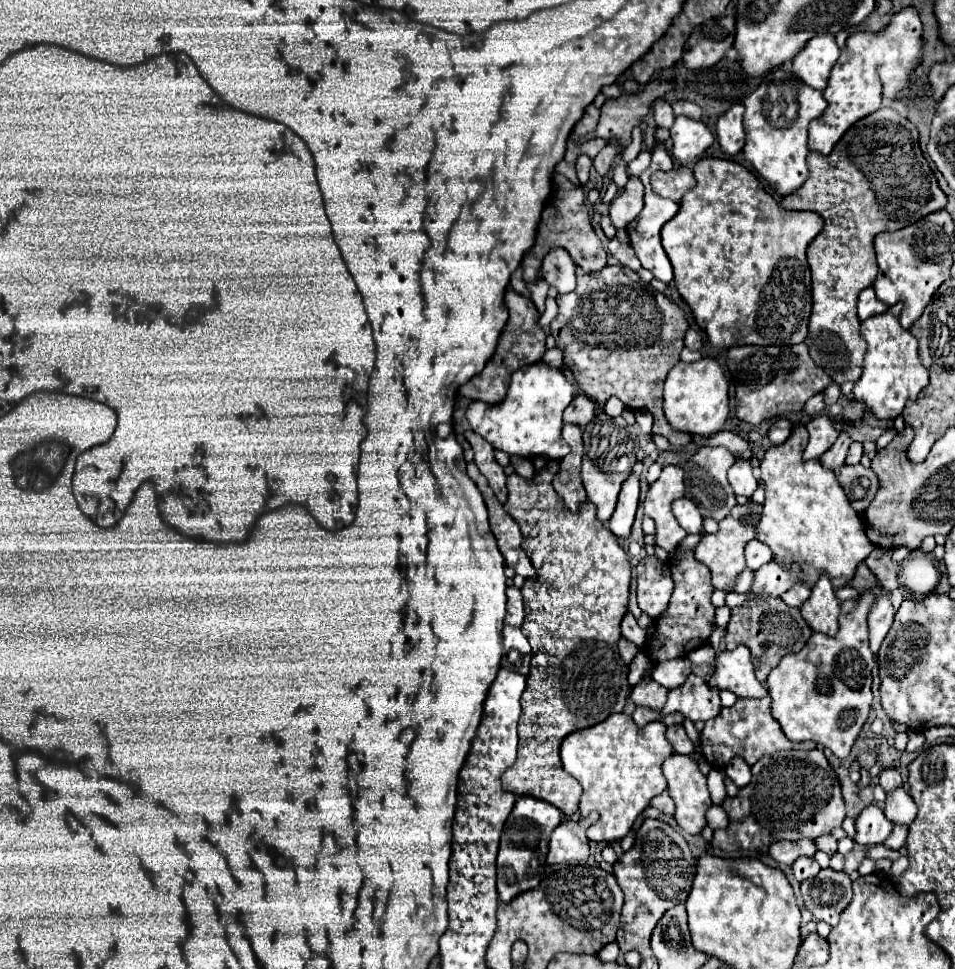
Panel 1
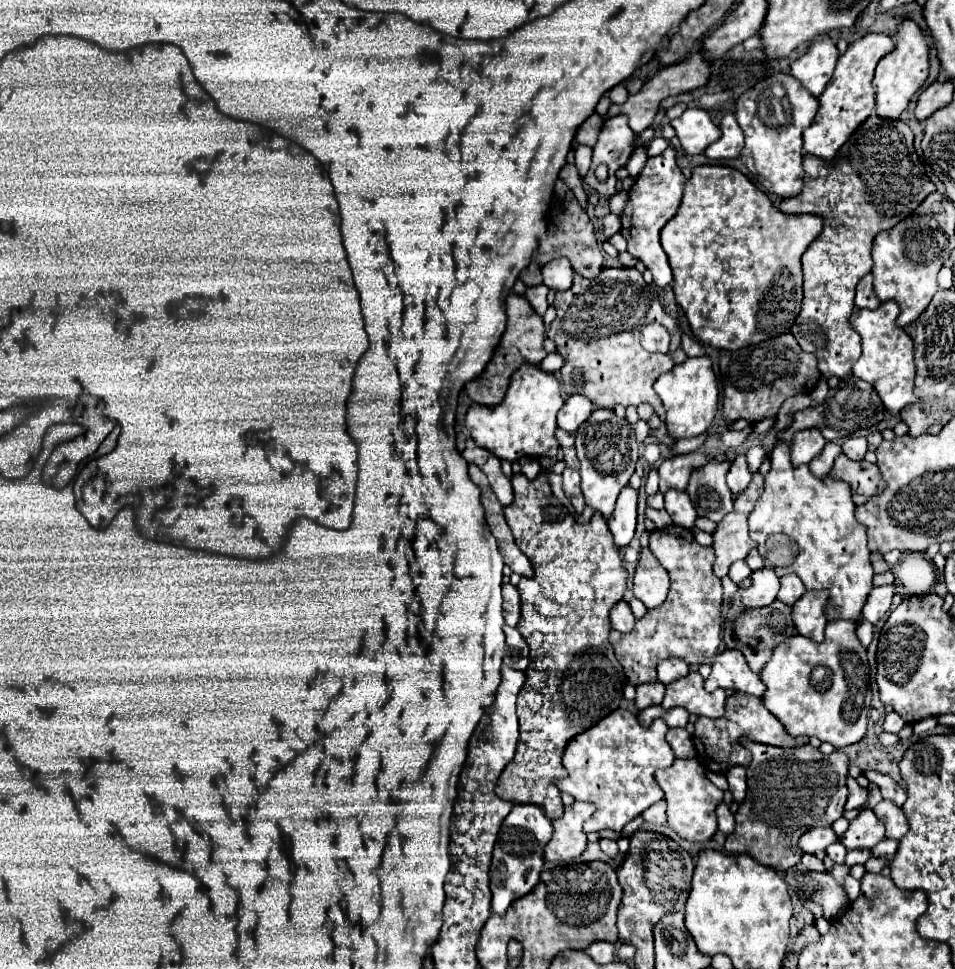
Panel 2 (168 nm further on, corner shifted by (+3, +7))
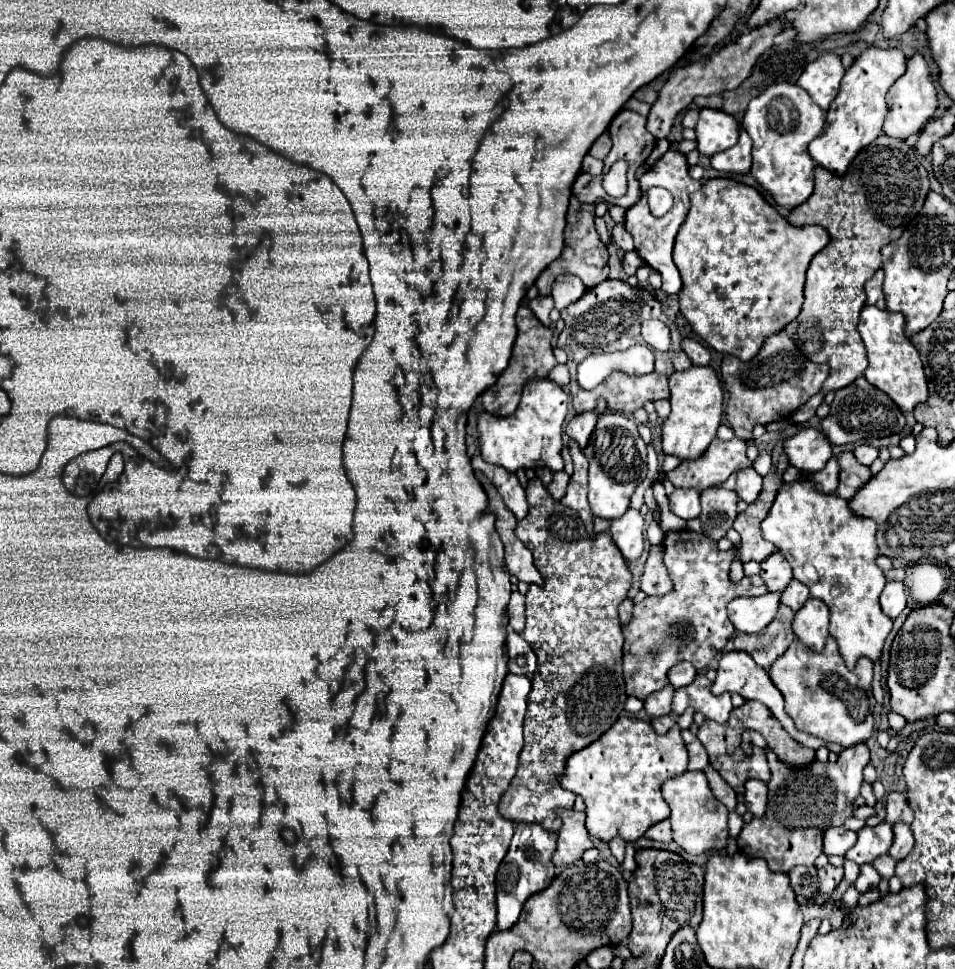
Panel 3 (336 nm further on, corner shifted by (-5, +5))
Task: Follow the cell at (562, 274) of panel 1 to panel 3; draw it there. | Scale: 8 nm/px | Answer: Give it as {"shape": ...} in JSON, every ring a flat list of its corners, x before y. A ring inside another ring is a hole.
{"shape":[[562,274,560,278,556,278,554,288,552,288,552,298,556,304,556,310,564,310,570,304,574,304,576,300,580,300,580,296,586,292,586,286,580,282,580,278,572,276,572,274]]}

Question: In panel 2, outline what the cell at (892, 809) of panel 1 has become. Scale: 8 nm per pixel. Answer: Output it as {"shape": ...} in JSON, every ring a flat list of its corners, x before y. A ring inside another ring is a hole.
{"shape":[[880,800,874,808,874,814,884,822,886,826,886,836,900,840,906,832,908,832,908,818,904,818,902,814,904,810,896,804,892,804,890,800]]}

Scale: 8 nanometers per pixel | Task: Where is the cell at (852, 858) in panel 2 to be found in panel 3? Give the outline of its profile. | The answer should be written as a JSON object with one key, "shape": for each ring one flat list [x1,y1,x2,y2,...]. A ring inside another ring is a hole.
{"shape":[[863,864,860,866,860,876,858,876,854,888,856,888,860,894,864,894,864,892,876,888,878,882,880,882,880,874,874,870,874,866,872,866,872,864]]}

